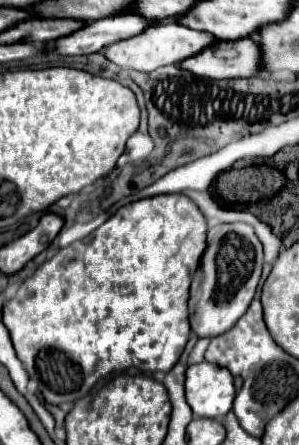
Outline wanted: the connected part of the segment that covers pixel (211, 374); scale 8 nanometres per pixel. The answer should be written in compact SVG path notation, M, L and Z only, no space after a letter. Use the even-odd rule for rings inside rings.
M210 362L188 366L186 370L186 402L194 416L224 418L234 402L232 374Z

